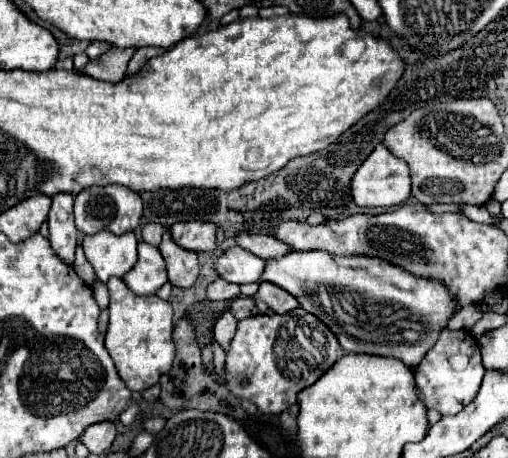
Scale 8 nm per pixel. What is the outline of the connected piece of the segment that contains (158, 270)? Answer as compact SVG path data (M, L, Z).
M146 242L138 244L138 262L136 266L124 274L124 284L138 296L156 294L156 290L168 282L164 258L158 248L148 246Z

